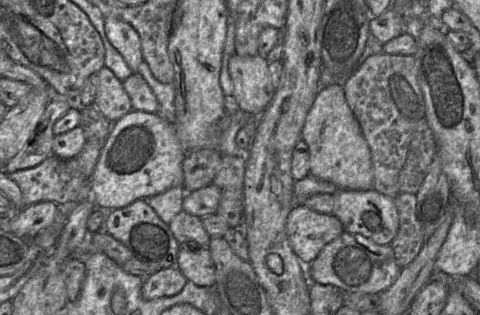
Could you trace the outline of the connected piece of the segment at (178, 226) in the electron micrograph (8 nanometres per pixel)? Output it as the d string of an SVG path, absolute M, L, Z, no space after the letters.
M182 210L172 219L168 227L180 246L188 247L190 250L209 248L211 236L206 232L202 218Z

